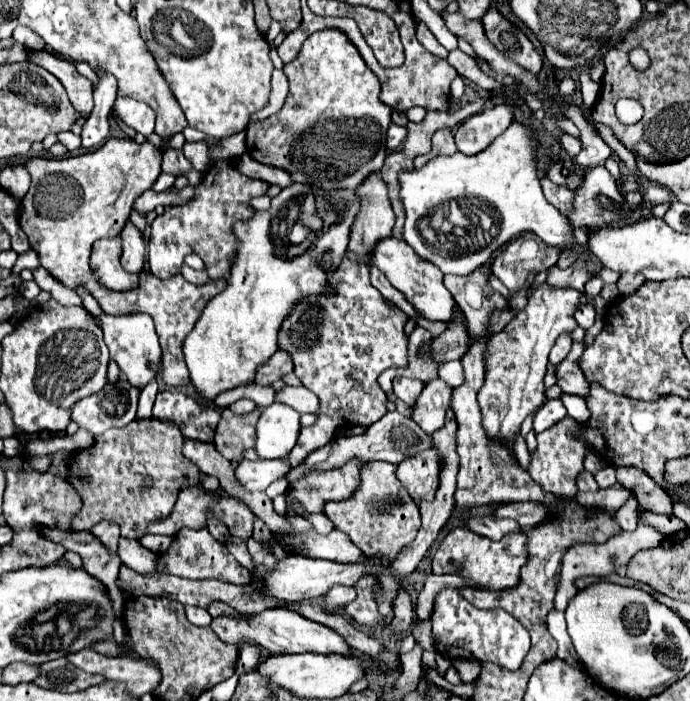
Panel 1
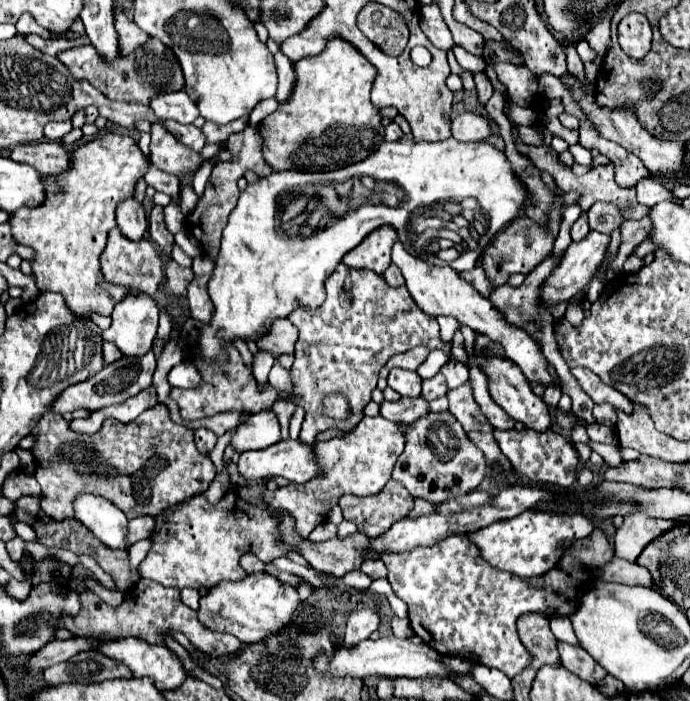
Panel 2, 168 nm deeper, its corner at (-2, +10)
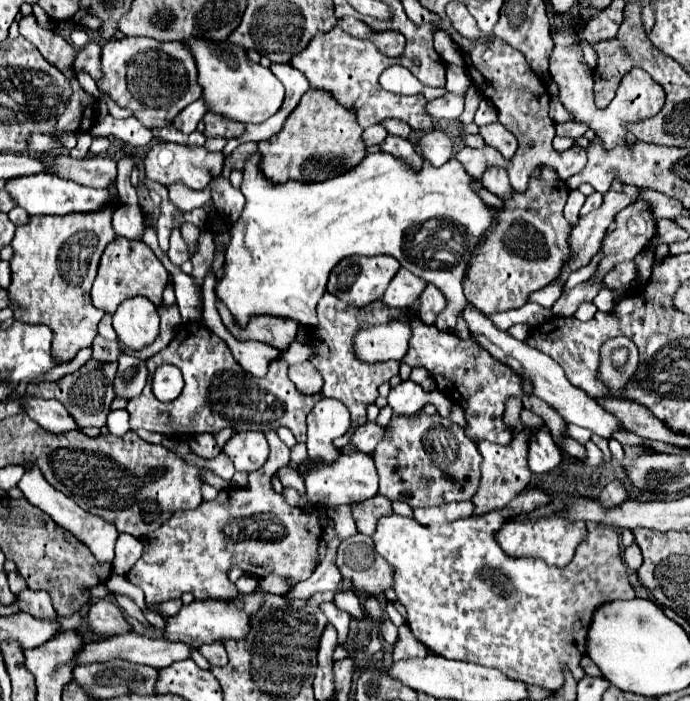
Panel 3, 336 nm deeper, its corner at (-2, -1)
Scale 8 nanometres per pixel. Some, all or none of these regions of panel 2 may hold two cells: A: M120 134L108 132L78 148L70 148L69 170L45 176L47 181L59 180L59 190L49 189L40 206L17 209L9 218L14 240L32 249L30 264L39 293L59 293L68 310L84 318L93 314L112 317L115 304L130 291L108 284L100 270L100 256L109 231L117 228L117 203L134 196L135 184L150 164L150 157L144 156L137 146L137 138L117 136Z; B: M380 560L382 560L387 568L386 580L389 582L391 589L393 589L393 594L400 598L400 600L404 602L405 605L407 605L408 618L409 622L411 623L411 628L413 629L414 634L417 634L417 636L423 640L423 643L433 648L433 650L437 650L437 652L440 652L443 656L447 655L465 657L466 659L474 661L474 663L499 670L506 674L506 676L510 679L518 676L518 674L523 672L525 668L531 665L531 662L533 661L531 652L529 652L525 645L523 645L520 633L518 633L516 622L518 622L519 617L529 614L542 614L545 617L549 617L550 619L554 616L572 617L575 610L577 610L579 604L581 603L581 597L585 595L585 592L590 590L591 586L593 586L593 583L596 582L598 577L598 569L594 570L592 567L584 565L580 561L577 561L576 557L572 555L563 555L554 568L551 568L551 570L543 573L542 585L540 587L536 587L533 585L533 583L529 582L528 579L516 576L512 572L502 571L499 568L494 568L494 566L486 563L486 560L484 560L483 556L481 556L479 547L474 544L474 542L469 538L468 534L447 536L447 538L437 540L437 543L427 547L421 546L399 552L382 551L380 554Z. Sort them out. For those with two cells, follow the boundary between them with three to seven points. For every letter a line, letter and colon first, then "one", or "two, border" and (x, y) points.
A: one
B: one

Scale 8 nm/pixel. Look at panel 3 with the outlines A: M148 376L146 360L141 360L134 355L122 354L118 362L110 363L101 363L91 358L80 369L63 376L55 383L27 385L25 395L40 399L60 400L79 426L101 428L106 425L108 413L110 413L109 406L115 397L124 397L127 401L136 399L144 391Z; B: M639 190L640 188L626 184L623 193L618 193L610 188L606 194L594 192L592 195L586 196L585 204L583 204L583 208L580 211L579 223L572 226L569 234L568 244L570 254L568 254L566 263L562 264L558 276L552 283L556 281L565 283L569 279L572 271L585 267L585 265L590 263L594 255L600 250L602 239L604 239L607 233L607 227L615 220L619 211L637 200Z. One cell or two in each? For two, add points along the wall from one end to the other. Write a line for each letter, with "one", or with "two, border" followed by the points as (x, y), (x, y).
A: two, border (118, 362), (116, 373), (112, 380), (112, 389), (115, 396)
B: two, border (604, 194), (602, 202), (598, 207), (580, 216)

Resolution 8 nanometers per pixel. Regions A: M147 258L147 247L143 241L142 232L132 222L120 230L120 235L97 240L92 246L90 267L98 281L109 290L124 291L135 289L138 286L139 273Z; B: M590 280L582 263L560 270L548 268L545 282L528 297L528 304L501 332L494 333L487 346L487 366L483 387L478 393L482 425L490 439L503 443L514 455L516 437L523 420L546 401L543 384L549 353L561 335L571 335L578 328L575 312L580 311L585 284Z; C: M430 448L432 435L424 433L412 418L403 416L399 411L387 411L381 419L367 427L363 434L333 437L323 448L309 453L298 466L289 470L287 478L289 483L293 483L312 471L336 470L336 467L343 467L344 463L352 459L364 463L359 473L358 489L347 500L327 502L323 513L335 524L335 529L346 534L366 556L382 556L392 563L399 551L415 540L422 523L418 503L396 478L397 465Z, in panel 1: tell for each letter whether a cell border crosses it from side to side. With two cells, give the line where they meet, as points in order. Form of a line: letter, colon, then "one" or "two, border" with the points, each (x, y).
A: two, border (120, 235), (120, 265), (129, 273), (136, 273), (138, 275)
B: two, border (545, 281), (551, 287), (573, 288), (583, 292)
C: two, border (364, 463), (372, 460), (382, 460), (393, 463), (396, 466)

